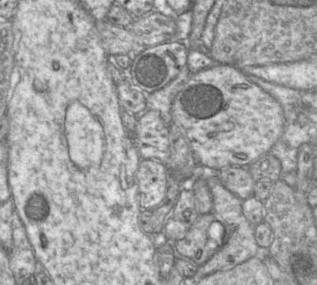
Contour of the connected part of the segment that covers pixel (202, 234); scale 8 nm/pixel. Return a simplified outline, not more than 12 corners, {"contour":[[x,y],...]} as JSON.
{"contour":[[199,215],[185,237],[172,242],[177,257],[197,266],[218,250],[208,246],[216,219]]}

